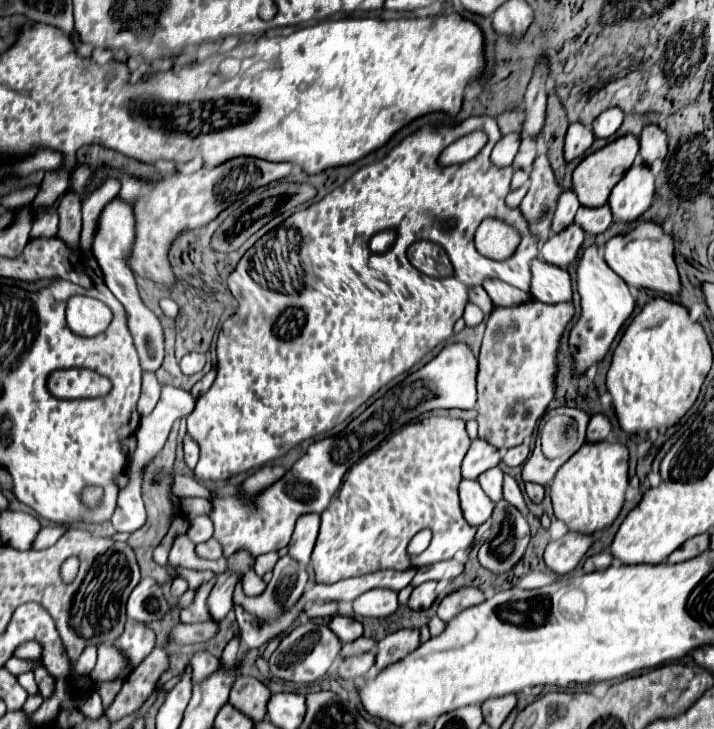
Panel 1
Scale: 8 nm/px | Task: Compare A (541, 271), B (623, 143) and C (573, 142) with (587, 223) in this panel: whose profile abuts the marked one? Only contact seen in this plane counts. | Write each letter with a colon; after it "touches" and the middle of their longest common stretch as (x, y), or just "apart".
A: apart
B: touches (593, 207)
C: apart

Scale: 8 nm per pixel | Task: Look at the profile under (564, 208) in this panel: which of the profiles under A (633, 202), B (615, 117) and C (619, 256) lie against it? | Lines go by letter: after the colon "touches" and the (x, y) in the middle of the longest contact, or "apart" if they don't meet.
A: apart
B: apart
C: apart

